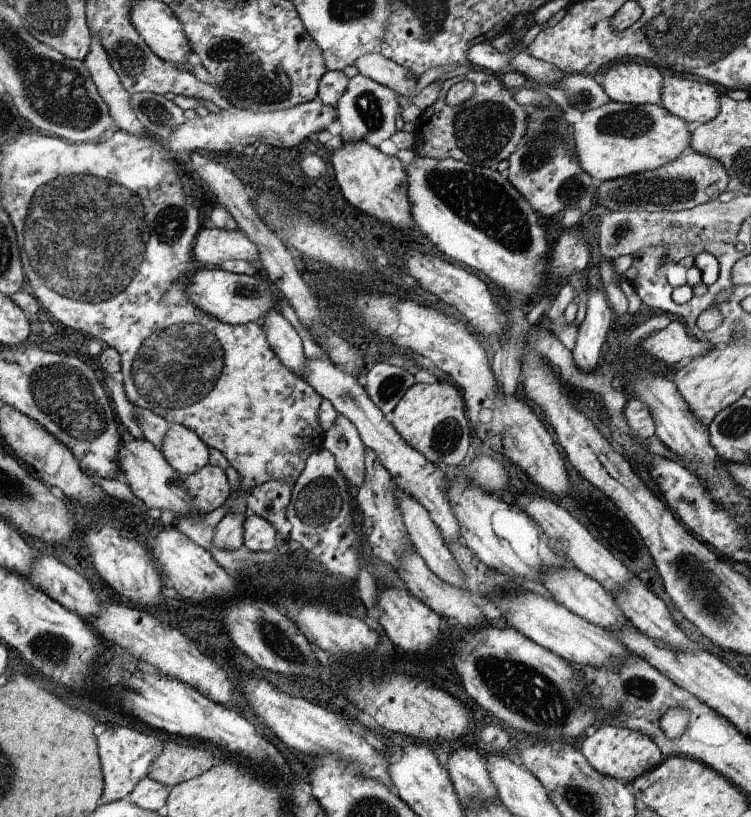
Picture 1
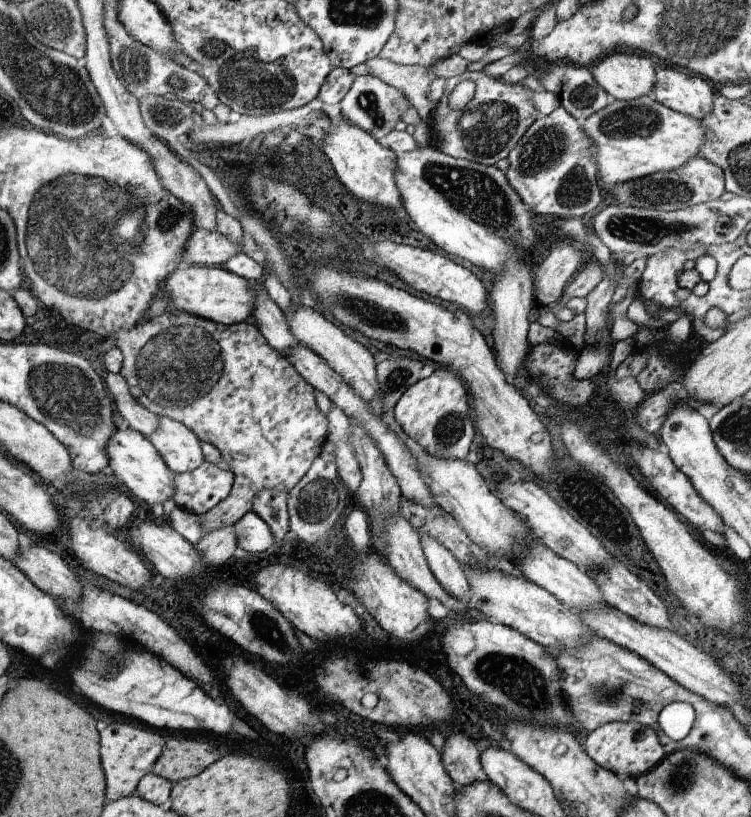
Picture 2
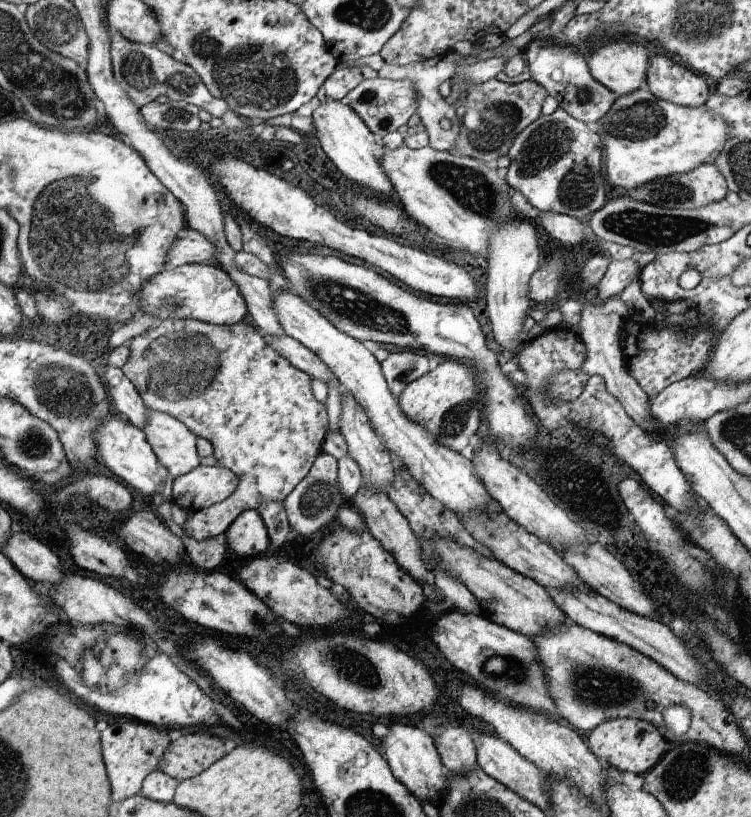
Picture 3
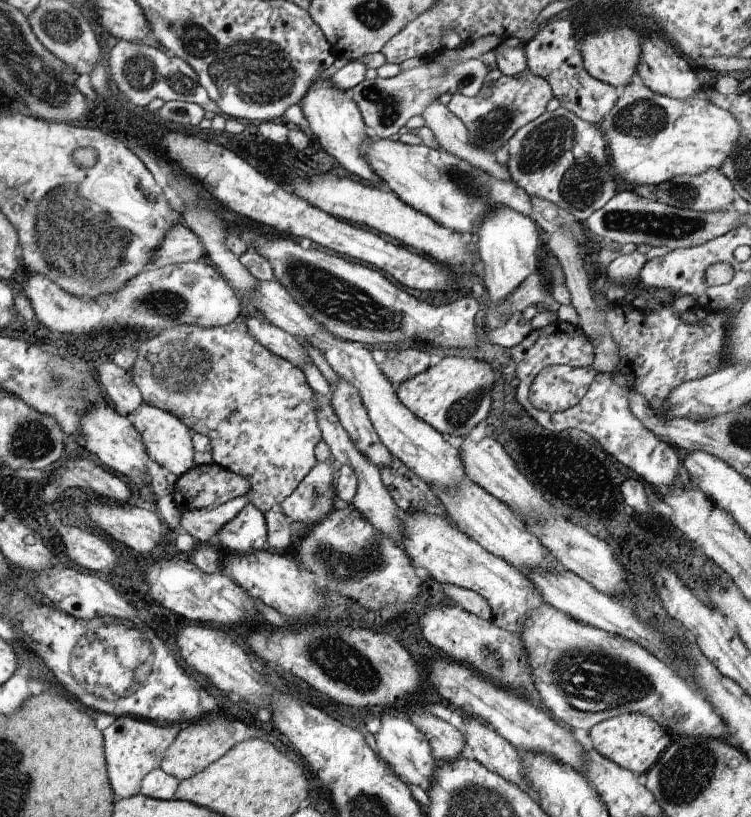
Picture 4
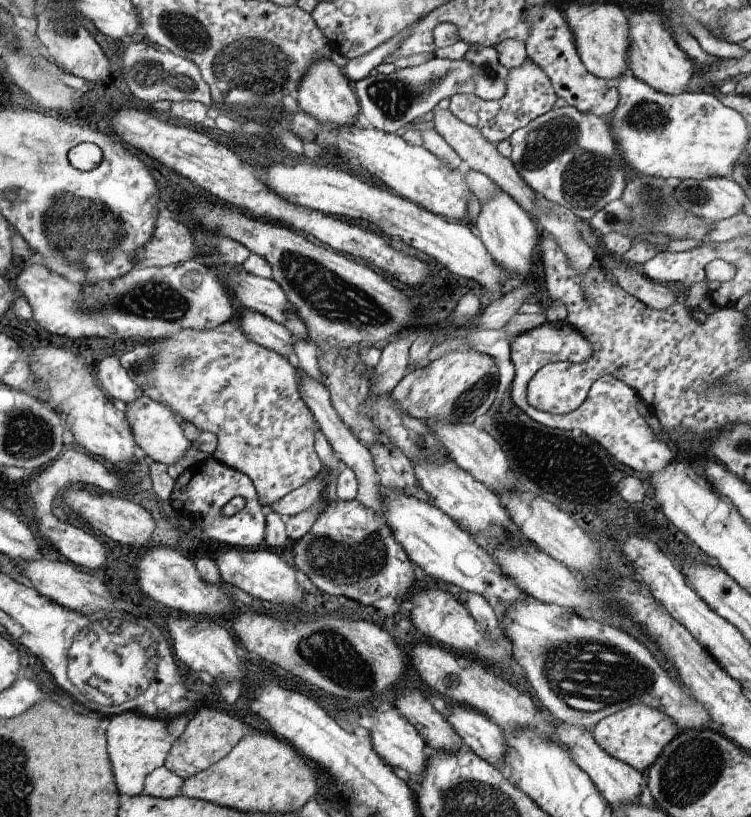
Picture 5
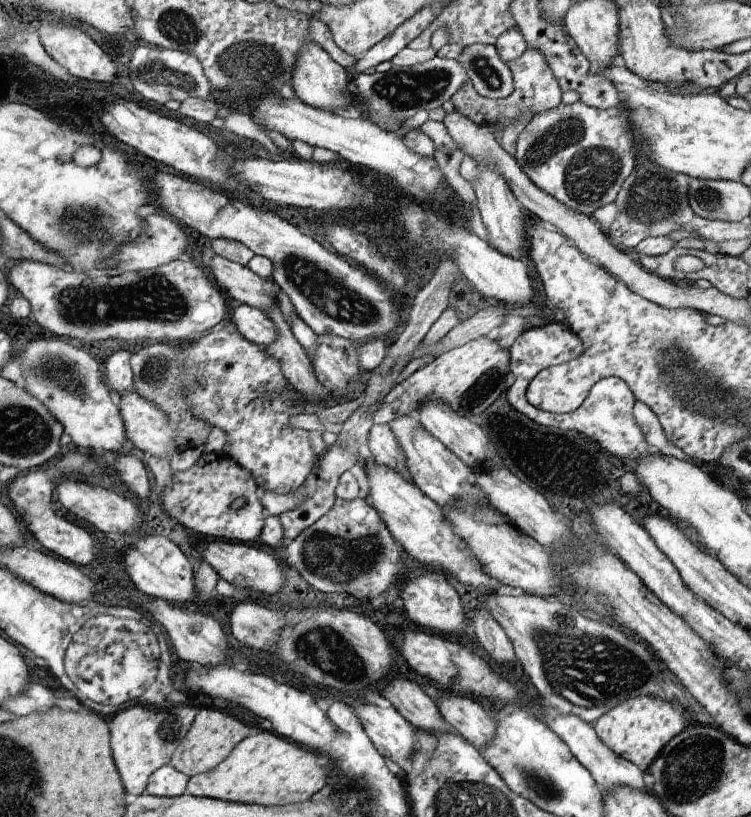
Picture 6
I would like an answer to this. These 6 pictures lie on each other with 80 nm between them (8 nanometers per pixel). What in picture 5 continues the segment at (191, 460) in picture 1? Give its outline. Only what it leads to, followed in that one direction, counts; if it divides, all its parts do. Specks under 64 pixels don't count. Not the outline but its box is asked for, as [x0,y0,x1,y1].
[126,393,192,466]

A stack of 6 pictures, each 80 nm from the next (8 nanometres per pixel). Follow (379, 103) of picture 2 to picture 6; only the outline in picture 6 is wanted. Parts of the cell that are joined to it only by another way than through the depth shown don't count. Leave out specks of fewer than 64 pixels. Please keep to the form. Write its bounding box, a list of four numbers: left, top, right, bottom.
[352,57,467,126]

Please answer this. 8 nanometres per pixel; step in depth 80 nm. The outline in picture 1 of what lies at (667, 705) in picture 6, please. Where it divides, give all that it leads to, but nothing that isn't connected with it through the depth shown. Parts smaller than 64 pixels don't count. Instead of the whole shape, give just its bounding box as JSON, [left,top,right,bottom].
[580,725,664,783]

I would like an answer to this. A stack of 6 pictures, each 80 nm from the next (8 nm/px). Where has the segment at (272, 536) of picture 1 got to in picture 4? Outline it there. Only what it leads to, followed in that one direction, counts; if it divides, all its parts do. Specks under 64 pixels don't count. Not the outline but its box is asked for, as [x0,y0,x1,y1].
[220,503,268,555]

